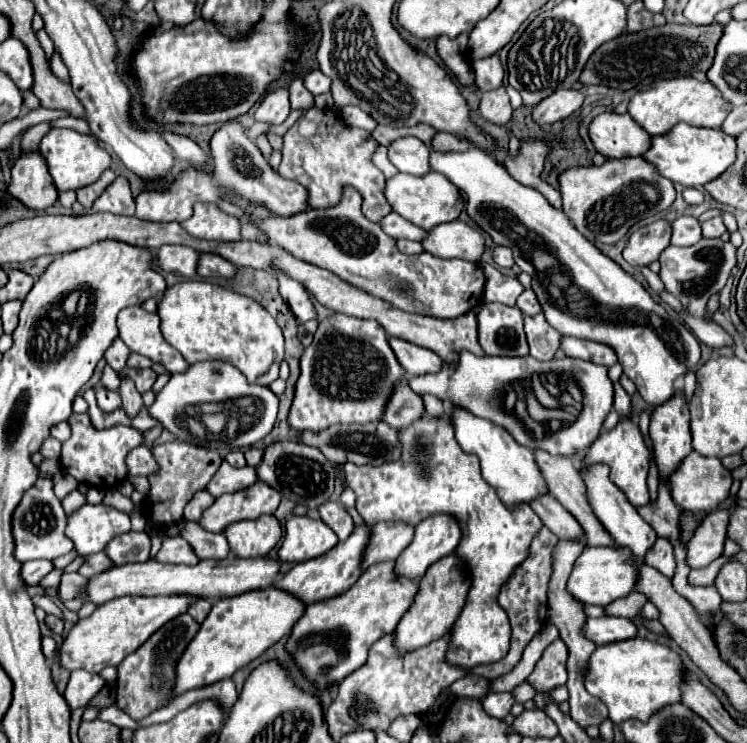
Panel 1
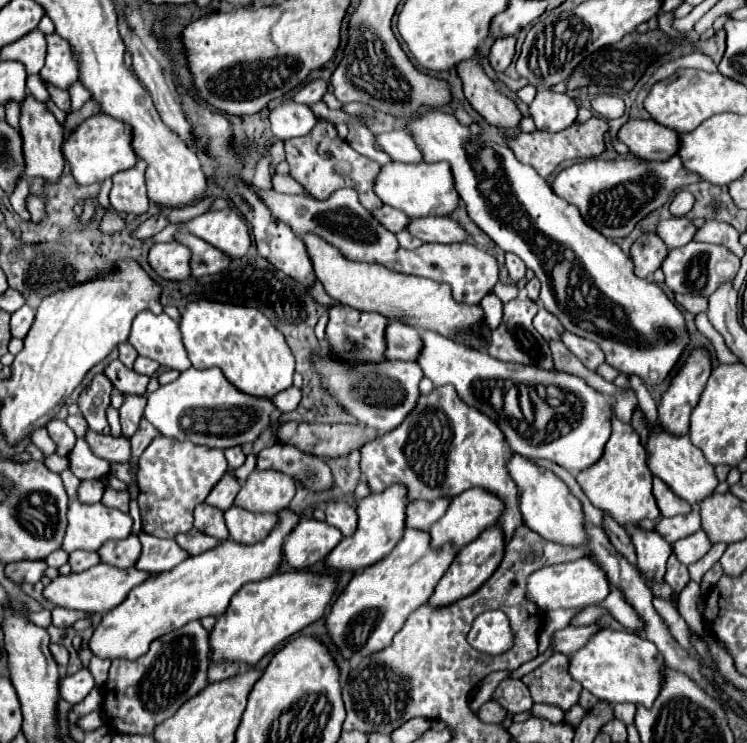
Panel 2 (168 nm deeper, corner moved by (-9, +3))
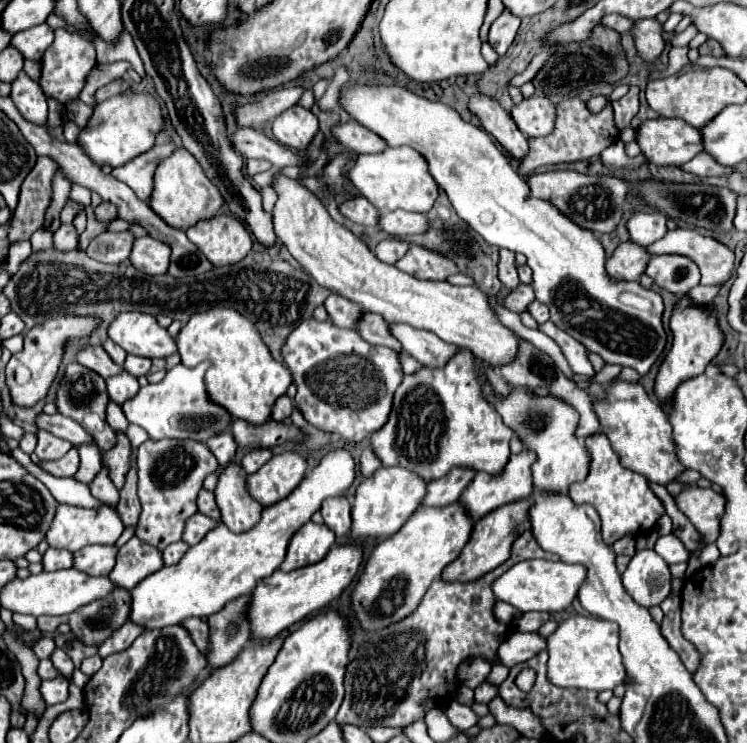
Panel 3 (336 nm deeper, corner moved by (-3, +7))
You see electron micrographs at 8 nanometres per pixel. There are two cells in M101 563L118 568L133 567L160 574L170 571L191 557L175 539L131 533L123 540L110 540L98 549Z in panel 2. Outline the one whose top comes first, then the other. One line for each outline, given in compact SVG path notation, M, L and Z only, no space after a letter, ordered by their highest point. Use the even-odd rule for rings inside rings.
M143 532L138 537L142 543L142 554L135 568L160 574L174 569L191 557L175 539L163 539Z
M131 533L123 540L110 540L98 549L101 563L113 565L118 568L133 567L140 560L142 543L138 535Z

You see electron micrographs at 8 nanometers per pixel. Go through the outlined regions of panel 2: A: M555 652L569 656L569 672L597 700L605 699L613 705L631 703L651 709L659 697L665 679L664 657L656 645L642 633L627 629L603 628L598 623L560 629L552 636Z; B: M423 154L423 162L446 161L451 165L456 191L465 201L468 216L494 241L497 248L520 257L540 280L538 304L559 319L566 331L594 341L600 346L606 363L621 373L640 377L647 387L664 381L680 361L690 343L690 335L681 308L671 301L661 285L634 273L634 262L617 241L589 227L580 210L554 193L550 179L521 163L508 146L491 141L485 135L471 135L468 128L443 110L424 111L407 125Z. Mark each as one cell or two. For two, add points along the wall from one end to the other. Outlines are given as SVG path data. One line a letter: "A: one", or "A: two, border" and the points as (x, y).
A: two, border (602, 627), (586, 644), (569, 656)
B: one

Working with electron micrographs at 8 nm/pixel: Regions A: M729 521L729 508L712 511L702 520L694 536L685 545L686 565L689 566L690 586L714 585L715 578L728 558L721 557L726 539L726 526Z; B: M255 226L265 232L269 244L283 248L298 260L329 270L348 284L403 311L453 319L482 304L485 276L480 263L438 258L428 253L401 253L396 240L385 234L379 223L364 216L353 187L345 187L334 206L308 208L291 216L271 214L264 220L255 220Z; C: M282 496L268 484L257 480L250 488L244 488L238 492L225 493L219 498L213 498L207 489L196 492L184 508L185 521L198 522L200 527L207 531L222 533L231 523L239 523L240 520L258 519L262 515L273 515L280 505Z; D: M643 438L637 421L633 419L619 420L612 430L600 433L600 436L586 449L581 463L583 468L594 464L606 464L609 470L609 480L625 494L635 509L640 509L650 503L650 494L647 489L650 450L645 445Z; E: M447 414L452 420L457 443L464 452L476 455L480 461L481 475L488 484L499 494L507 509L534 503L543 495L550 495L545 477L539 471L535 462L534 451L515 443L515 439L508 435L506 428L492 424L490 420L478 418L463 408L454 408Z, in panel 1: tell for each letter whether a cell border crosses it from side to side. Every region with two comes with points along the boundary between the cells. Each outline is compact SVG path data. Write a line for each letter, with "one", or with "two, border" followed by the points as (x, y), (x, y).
A: two, border (720, 557), (716, 557), (704, 567), (690, 569)
B: one
C: two, border (216, 498), (199, 517), (198, 521)
D: one
E: one

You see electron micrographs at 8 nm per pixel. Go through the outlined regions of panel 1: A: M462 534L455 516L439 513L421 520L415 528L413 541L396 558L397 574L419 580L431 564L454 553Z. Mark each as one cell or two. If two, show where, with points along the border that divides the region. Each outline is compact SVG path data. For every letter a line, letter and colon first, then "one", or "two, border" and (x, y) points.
A: one

